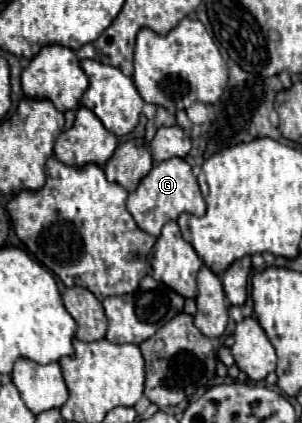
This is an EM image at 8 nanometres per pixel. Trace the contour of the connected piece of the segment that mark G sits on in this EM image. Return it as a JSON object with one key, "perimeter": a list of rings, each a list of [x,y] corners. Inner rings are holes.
{"perimeter":[[[169,158],[165,162],[157,162],[153,170],[139,182],[137,190],[133,190],[127,198],[127,210],[135,218],[141,230],[159,236],[161,228],[169,220],[177,220],[181,212],[189,212],[195,216],[205,214],[205,200],[201,196],[197,178],[191,172],[191,166],[185,158]]]}

